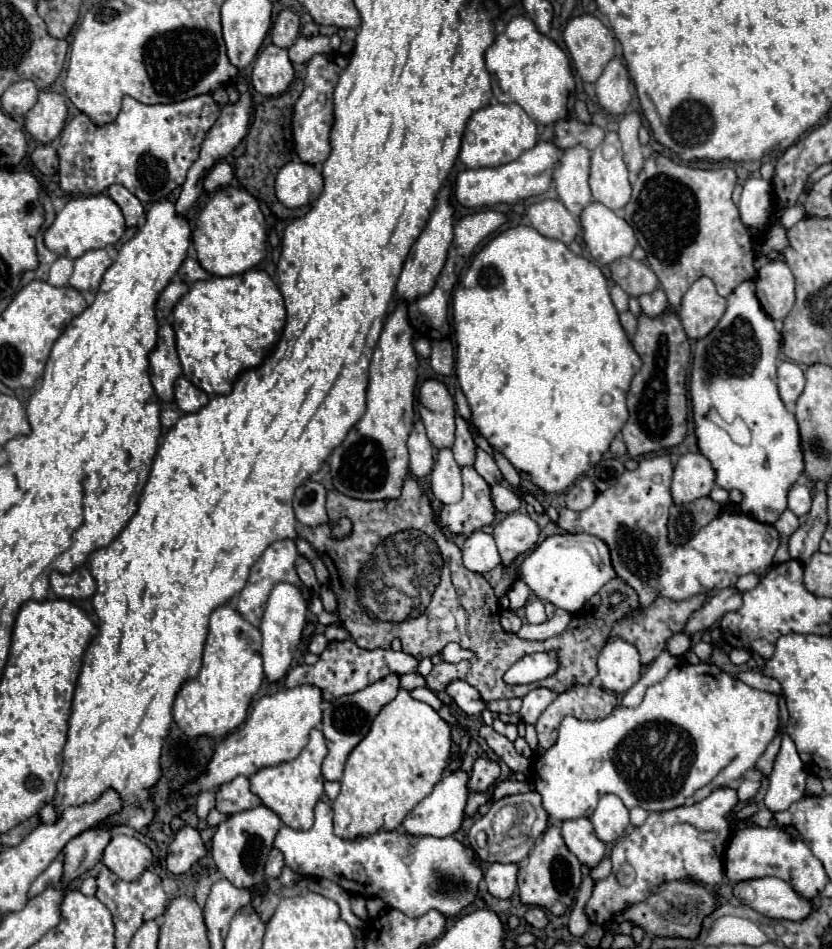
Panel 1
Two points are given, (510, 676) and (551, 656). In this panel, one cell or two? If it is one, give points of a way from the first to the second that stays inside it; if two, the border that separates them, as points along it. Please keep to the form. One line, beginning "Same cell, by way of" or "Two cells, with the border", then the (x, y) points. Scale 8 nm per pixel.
Same cell, by way of (547, 666)

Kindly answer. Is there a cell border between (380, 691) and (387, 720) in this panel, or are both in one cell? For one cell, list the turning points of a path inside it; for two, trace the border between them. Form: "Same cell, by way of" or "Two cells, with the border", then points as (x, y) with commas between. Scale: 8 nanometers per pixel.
Two cells, with the border (341, 781), (349, 754), (369, 733), (371, 724), (379, 715), (379, 712), (397, 697), (400, 687)

